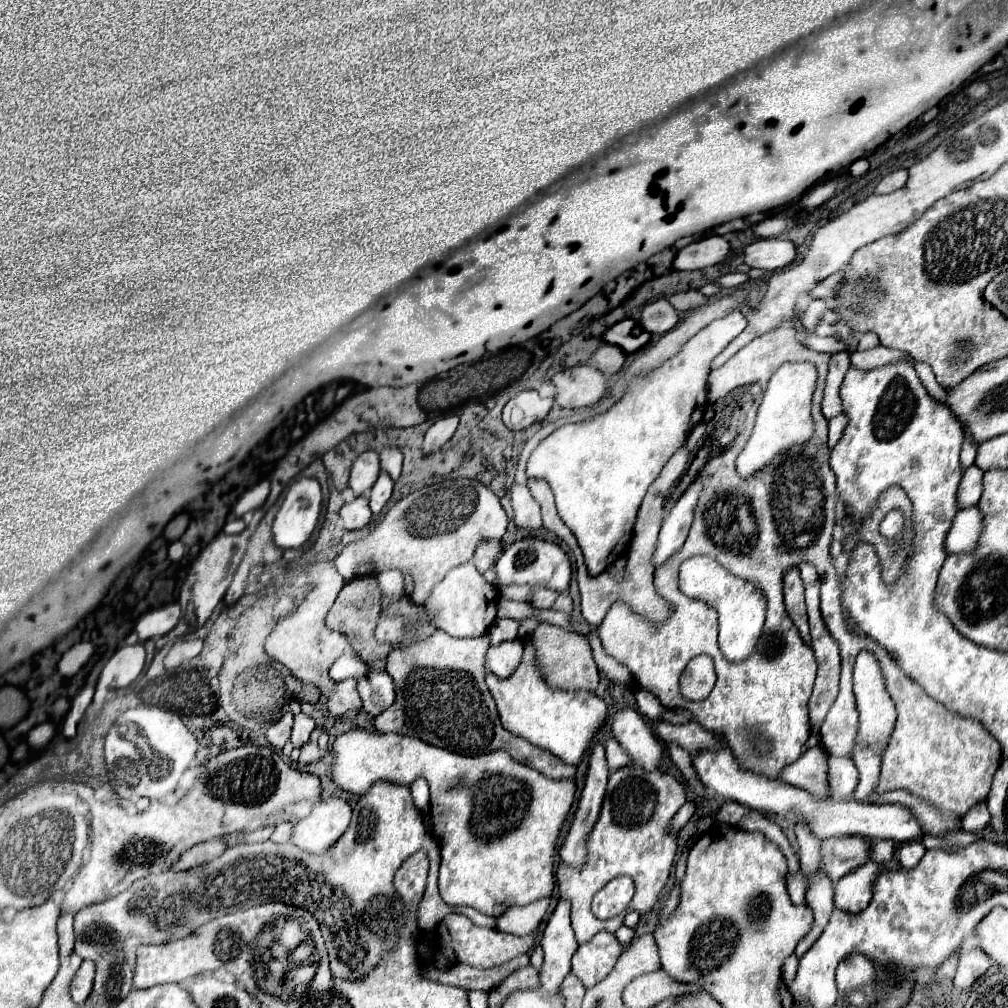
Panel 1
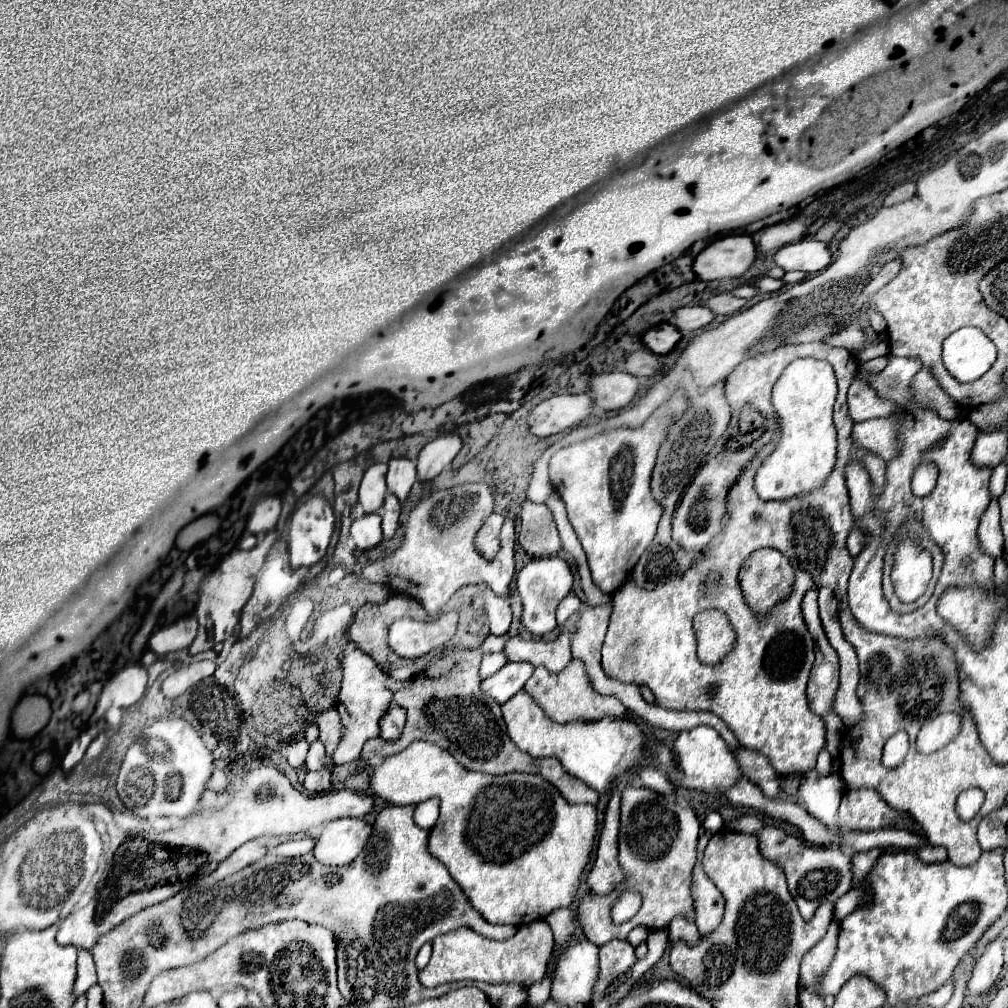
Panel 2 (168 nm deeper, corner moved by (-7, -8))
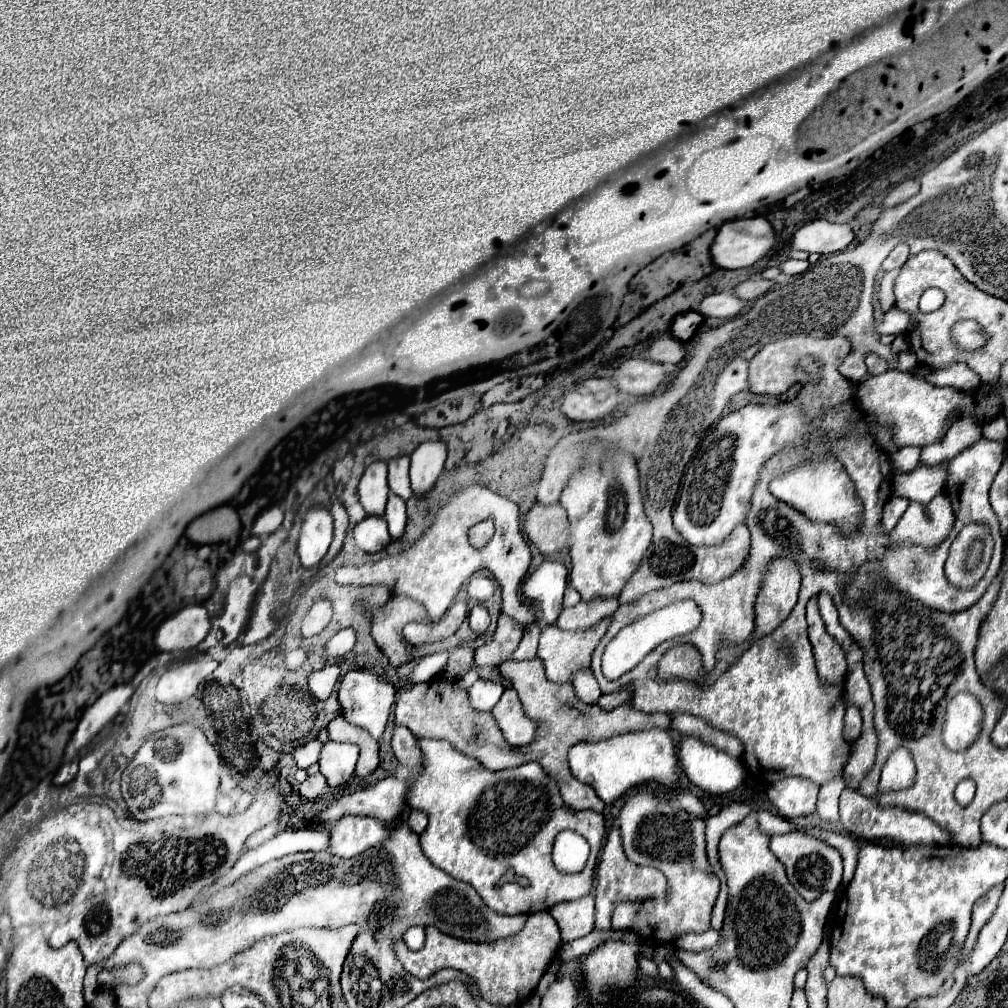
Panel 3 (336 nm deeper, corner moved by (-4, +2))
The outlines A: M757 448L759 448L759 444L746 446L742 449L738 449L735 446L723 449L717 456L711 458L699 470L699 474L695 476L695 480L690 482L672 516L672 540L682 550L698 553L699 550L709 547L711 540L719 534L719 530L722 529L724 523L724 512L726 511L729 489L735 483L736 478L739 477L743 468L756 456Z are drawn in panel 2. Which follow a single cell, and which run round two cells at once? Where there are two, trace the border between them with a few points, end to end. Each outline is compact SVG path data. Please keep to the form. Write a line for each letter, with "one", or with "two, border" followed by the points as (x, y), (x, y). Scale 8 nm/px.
A: one

